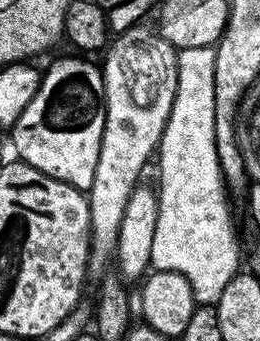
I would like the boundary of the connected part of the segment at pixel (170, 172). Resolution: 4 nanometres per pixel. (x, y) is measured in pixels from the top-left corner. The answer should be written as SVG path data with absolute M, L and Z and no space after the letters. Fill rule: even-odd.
M214 47L185 48L178 52L176 99L157 155L163 221L165 225L173 223L173 238L166 233L160 236L160 246L167 248L169 253L158 254L155 265L158 270L172 269L185 276L199 305L215 305L225 285L240 270L239 247L227 203L229 197L216 153L214 64ZM185 210L189 213L189 225L181 227ZM179 249L186 249L183 255Z

